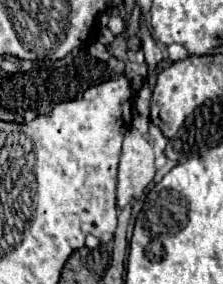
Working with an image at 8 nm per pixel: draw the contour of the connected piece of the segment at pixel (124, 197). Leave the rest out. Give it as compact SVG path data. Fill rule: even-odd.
M131 128L125 134L117 172L117 206L123 210L131 200L143 196L143 190L155 176L155 154L147 138Z

